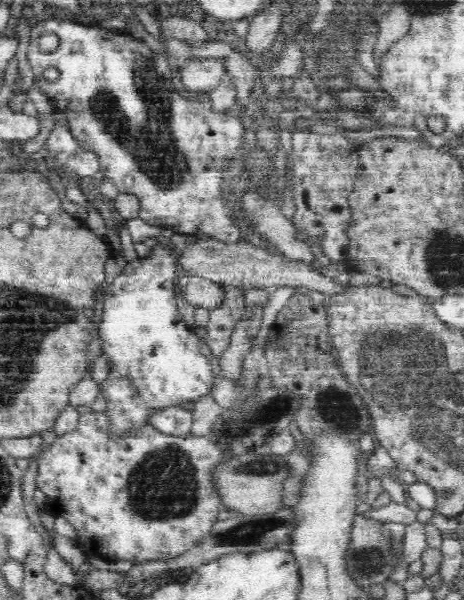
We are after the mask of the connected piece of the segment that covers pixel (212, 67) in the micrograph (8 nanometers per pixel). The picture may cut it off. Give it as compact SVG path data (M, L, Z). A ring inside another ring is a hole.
M190 58L183 63L181 82L187 91L211 91L227 79L224 62L220 58Z

